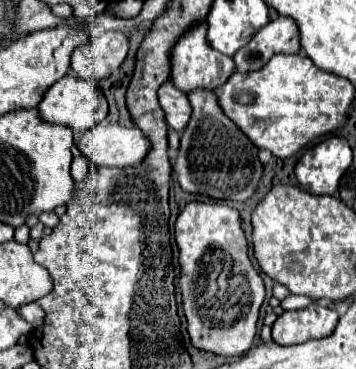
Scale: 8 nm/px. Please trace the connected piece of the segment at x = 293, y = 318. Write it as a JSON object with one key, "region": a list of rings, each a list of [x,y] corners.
{"region":[[[311,304],[303,310],[287,310],[273,324],[273,340],[281,346],[289,346],[325,338],[333,334],[337,320],[337,312],[321,304]]]}

